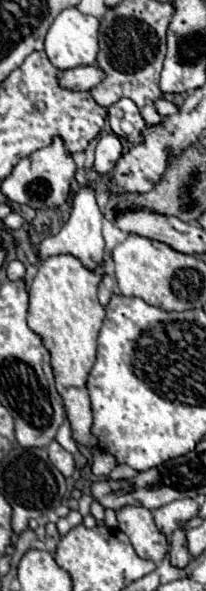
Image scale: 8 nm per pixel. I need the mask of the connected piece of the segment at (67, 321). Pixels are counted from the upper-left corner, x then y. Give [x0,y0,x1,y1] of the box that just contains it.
[28,256,104,448]

